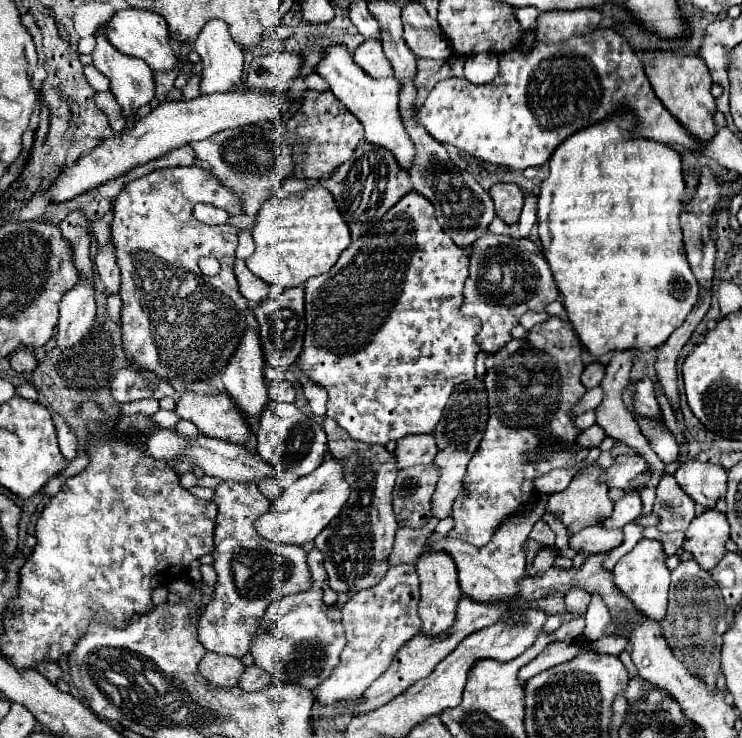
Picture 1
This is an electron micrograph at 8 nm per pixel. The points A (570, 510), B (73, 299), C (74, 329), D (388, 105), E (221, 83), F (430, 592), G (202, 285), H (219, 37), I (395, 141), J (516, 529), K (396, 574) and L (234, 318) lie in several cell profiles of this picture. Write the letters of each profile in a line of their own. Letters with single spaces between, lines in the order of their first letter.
A
B C
D I
E H
F
G L
J
K

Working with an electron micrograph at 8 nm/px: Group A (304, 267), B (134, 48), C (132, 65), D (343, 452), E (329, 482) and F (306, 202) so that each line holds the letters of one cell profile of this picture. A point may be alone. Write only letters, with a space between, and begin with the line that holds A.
A F
B
C
D
E

